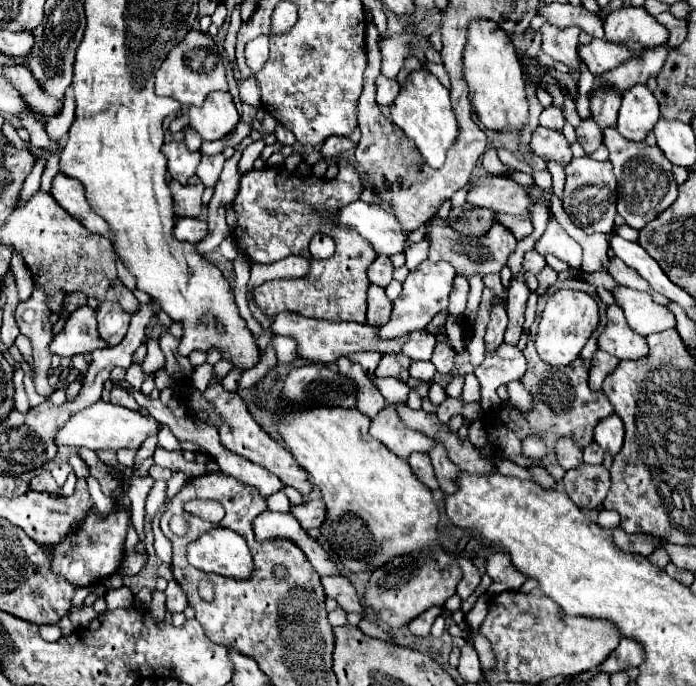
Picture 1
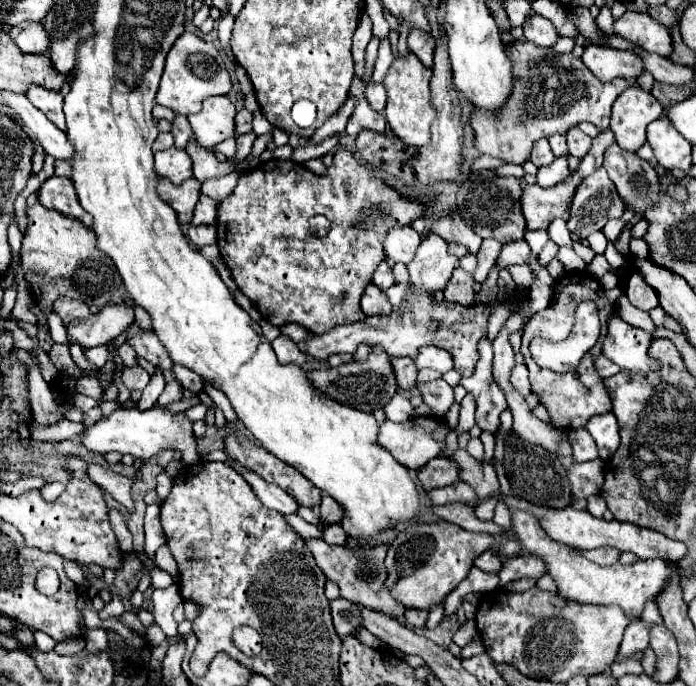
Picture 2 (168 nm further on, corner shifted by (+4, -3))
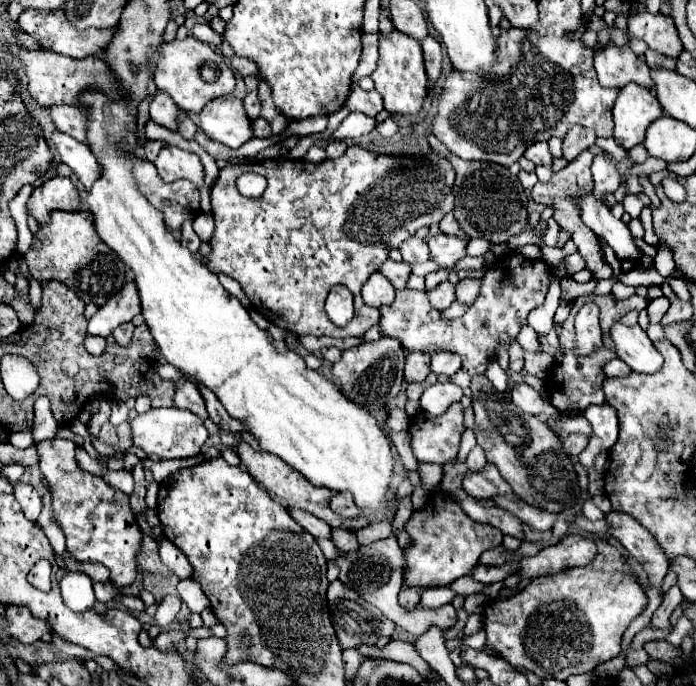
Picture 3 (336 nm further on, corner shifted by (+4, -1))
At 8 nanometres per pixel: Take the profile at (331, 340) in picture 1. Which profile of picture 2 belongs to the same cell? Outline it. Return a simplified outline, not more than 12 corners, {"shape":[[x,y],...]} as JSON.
{"shape":[[433,297],[401,301],[389,315],[309,333],[313,357],[355,353],[361,343],[415,359],[435,345],[471,377],[493,305],[457,307]]}

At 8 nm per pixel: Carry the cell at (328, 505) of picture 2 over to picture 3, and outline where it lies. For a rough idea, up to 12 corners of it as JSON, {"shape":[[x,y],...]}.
{"shape":[[335,493],[329,505],[341,517],[357,517],[359,509],[349,493]]}

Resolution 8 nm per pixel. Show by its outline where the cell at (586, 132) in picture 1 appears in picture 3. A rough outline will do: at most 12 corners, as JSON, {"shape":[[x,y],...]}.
{"shape":[[575,125],[563,139],[563,157],[573,161],[595,145],[595,131]]}

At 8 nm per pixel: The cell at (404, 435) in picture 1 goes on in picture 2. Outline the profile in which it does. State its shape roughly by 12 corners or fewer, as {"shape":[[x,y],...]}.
{"shape":[[385,421],[379,445],[407,469],[443,455],[441,421]]}

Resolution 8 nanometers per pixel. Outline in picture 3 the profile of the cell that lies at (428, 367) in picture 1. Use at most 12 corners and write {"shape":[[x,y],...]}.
{"shape":[[435,383],[421,395],[421,407],[431,415],[463,397],[453,383]]}

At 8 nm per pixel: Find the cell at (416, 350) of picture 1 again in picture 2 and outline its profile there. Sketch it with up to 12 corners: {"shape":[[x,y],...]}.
{"shape":[[423,347],[415,359],[419,369],[447,373],[453,357],[439,347]]}

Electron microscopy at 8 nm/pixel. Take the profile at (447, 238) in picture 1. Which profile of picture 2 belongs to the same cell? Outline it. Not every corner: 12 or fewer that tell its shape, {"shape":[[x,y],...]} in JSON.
{"shape":[[483,241],[473,279],[483,283],[495,265],[501,243]]}

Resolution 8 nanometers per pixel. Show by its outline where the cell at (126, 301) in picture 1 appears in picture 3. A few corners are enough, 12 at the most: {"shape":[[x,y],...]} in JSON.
{"shape":[[173,381],[174,405],[207,419],[203,397],[194,382]]}

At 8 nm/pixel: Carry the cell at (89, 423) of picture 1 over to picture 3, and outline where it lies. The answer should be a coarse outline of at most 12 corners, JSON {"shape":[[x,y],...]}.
{"shape":[[157,407],[129,421],[133,447],[175,459],[199,455],[201,417]]}

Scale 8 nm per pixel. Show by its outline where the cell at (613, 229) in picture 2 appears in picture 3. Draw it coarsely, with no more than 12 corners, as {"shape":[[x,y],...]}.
{"shape":[[595,197],[579,199],[587,227],[617,259],[655,269],[635,245],[629,225]]}

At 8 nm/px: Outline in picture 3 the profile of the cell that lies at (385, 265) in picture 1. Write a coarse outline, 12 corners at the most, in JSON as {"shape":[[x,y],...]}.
{"shape":[[387,259],[381,273],[395,289],[403,289],[411,273],[405,261]]}

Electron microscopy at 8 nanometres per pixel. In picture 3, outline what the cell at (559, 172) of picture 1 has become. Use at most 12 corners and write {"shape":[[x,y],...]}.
{"shape":[[571,253],[565,257],[567,277],[585,269],[583,257],[579,253]]}

